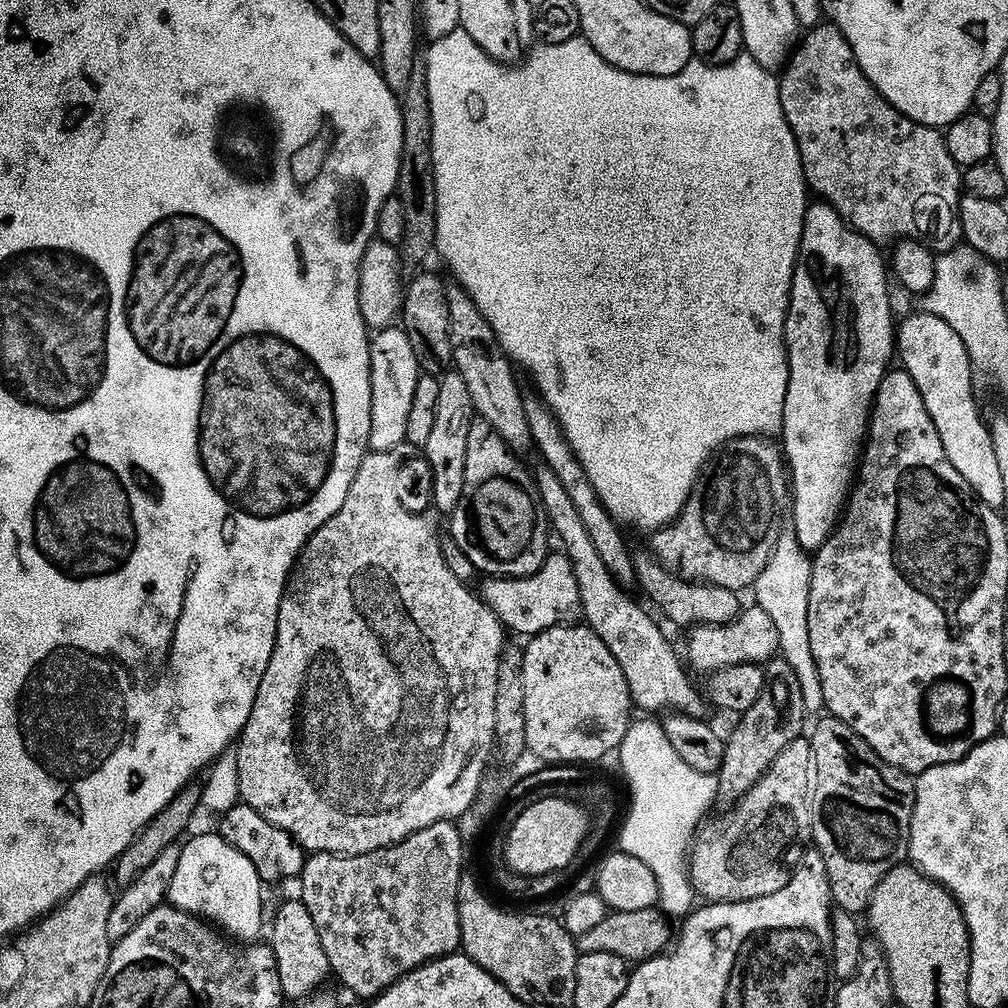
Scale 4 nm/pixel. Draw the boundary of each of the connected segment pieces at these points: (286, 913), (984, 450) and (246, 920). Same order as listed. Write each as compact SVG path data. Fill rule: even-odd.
M292 898L285 904L278 905L273 916L271 913L270 928L271 924L270 947L274 954L276 973L284 999L288 1002L306 1000L323 985L320 983L330 976L326 950L322 950L322 941L318 938L314 921L310 919L310 910L306 910L306 906L298 898Z
M917 310L913 316L908 316L904 321L899 321L896 328L895 351L898 353L899 363L908 371L910 378L914 378L914 384L918 386L918 392L922 394L922 402L926 402L926 410L938 430L938 438L942 438L942 446L946 450L946 458L954 462L954 470L966 478L966 482L976 491L982 502L986 502L991 508L1003 509L1006 494L1002 490L1002 470L998 470L998 457L994 455L994 442L992 433L986 420L980 417L976 409L976 396L972 393L972 363L966 354L966 346L942 318L923 310Z
M215 831L191 836L180 844L178 866L174 869L174 878L170 878L167 903L211 922L225 933L233 932L228 934L237 941L255 941L260 927L263 924L265 927L266 912L264 916L264 904L259 896L262 881L254 870L254 862L250 862L246 854L234 850L234 846Z

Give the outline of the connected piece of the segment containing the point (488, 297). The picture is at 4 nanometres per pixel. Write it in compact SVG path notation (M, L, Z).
M461 27L450 30L446 38L433 40L427 46L429 48L426 52L428 62L426 90L429 91L430 118L433 126L433 176L434 190L437 194L435 251L438 254L440 251L445 266L452 271L452 276L456 279L453 281L464 289L466 295L474 302L474 306L478 306L482 318L490 322L490 330L494 330L500 349L508 355L513 365L520 367L521 364L532 375L537 388L535 391L562 426L562 434L566 442L572 447L578 462L586 470L586 478L590 478L590 486L594 486L606 510L624 526L633 524L636 528L648 528L647 530L662 528L676 519L704 465L717 449L727 444L729 440L735 440L737 436L762 436L775 433L782 422L782 406L788 385L788 349L784 346L784 315L788 313L792 271L796 268L796 251L800 248L804 211L808 209L810 200L809 197L804 197L804 192L806 193L804 171L800 165L796 139L782 114L777 77L747 54L737 56L728 64L715 66L693 58L688 61L685 68L678 70L678 74L673 76L643 76L610 66L610 62L603 60L594 50L594 46L590 46L587 40L580 36L557 44L537 43L523 57L522 62L515 66L509 66L485 54L482 46L478 46L478 42L474 42L474 38L470 38L470 34L466 34Z

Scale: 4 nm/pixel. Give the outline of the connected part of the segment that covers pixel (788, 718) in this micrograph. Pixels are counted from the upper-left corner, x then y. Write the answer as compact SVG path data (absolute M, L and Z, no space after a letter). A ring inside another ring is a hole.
M780 654L772 657L763 665L764 689L758 694L754 706L750 710L739 713L736 725L732 733L727 734L724 740L724 753L721 766L715 773L716 794L719 803L727 806L735 805L736 801L744 796L762 778L762 774L786 750L786 746L792 740L801 739L804 728L806 711L803 706L801 685L794 669L784 660Z

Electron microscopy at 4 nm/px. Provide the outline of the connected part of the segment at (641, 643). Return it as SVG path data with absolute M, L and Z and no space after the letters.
M545 463L539 465L540 469L535 469L534 479L536 481L536 491L540 497L540 504L544 508L544 515L548 517L548 522L551 528L551 531L554 533L555 539L556 536L560 539L559 547L562 549L564 555L570 558L572 563L572 569L574 570L574 576L578 582L578 590L580 591L580 611L582 613L582 620L587 627L591 628L594 634L598 634L598 638L602 638L602 642L606 642L606 650L610 650L610 654L614 654L614 662L618 662L618 666L622 666L622 678L626 678L626 686L628 687L628 693L632 696L633 705L637 709L645 708L645 713L656 714L652 712L660 712L659 714L669 714L669 713L684 713L690 716L703 717L704 713L704 704L705 701L702 699L700 701L700 696L696 693L695 688L692 686L691 682L688 681L688 676L684 673L684 668L686 669L685 661L682 659L681 653L680 656L678 653L672 649L672 644L670 641L664 637L664 632L659 628L658 625L652 621L652 616L644 608L639 608L630 597L627 596L625 589L621 585L617 584L615 580L612 579L610 570L606 570L606 566L602 563L602 558L598 558L598 550L594 550L594 542L590 542L590 534L586 534L586 525L582 522L582 518L578 515L578 510L574 506L574 502L570 502L569 496L566 494L566 489L563 488L562 482L558 482L558 478L554 474L554 470L550 470L550 466Z

